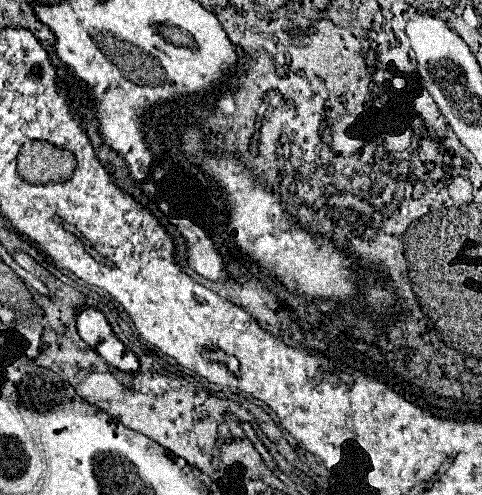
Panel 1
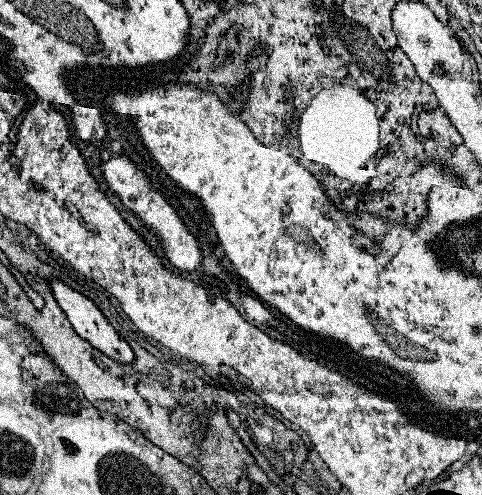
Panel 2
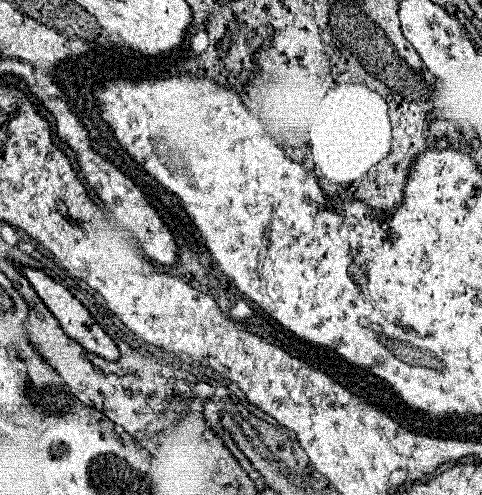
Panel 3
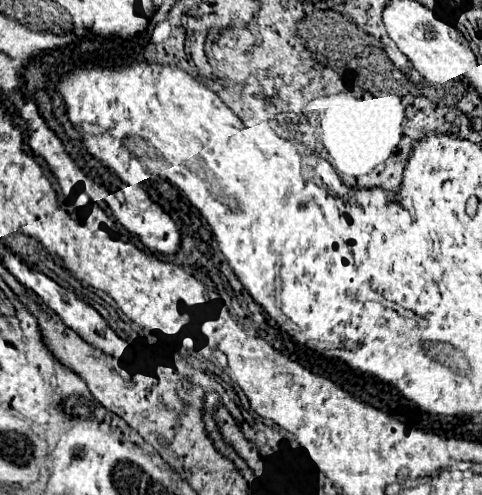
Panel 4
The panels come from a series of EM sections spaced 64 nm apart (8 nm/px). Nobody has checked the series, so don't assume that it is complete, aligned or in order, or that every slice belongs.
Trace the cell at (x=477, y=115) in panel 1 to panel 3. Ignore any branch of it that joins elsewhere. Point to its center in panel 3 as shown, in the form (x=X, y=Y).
(x=446, y=48)

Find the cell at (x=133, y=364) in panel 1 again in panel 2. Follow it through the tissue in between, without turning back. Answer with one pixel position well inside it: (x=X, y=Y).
(x=88, y=321)

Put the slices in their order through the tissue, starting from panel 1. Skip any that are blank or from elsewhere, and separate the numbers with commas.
1, 2, 3, 4

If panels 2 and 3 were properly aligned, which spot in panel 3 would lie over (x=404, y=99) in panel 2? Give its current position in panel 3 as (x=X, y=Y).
(x=416, y=101)

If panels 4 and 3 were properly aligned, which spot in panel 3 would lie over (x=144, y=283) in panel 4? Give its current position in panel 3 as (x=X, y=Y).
(x=133, y=286)

